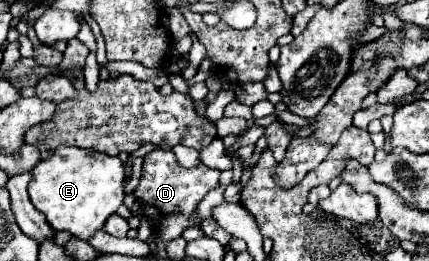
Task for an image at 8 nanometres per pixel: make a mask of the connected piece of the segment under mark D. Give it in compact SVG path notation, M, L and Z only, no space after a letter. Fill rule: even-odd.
M158 148L144 156L142 178L134 190L134 196L140 202L140 214L152 220L154 234L164 244L168 244L172 238L178 238L186 228L200 226L202 218L198 216L196 208L212 188L220 186L218 178L220 178L220 170L212 170L204 164L198 164L194 168L184 168L178 164L172 150Z

